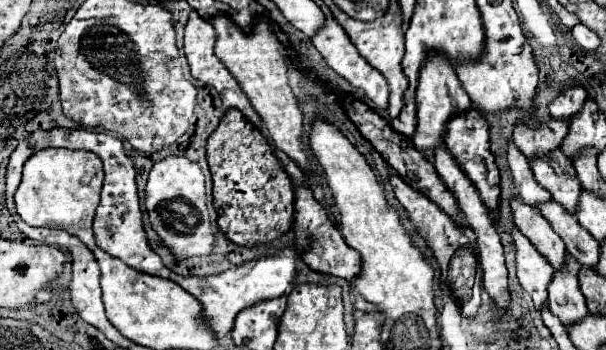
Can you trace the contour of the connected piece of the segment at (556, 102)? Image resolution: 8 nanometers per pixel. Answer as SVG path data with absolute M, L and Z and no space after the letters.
M571 85L571 87L565 87L549 103L549 111L555 119L571 119L575 113L579 113L585 99L587 99L587 91L581 85Z

